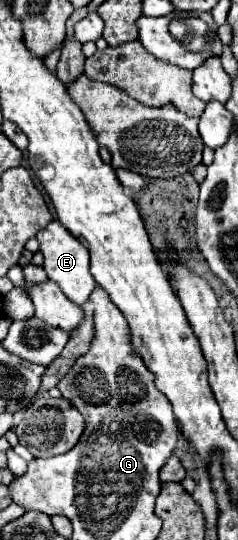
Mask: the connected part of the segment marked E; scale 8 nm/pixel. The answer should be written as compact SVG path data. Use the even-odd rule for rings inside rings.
M56 219L48 223L44 229L40 229L36 239L40 241L40 251L44 255L44 269L48 279L54 281L68 295L70 301L74 301L76 305L84 305L92 289L96 287L94 277L88 271L88 249L80 241L76 241L76 237L72 237L72 233L68 233L64 225L60 225L60 221Z

